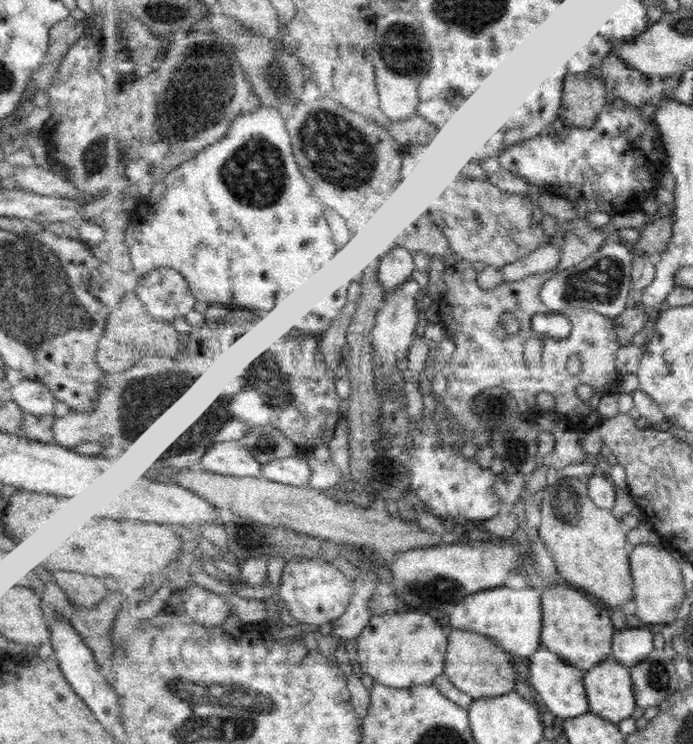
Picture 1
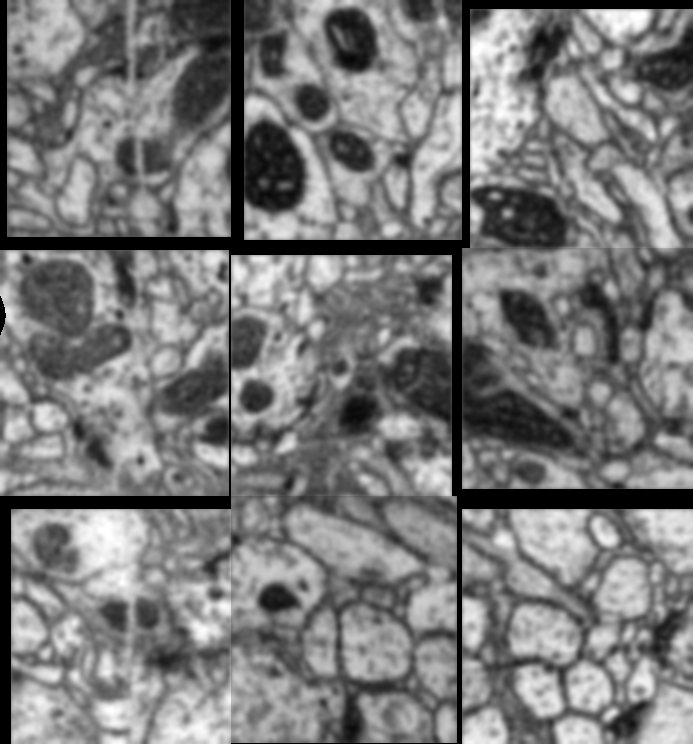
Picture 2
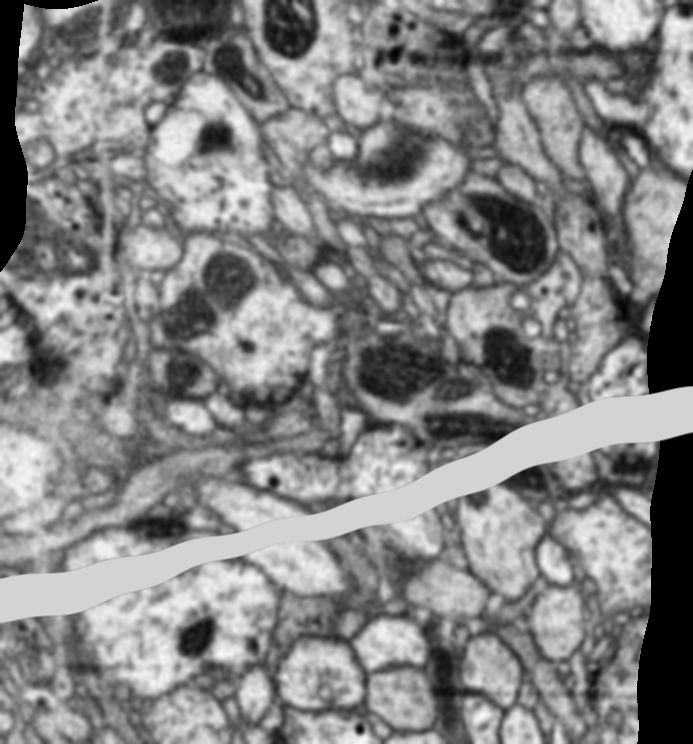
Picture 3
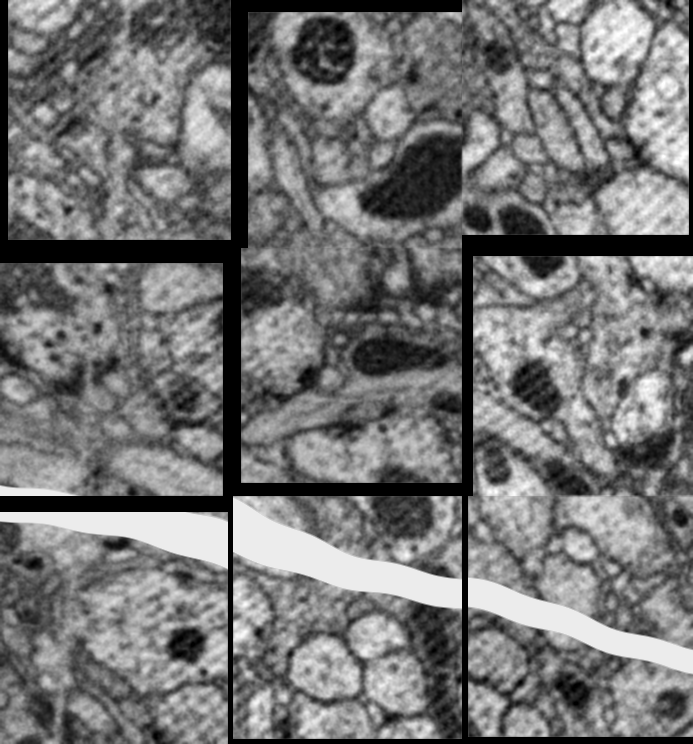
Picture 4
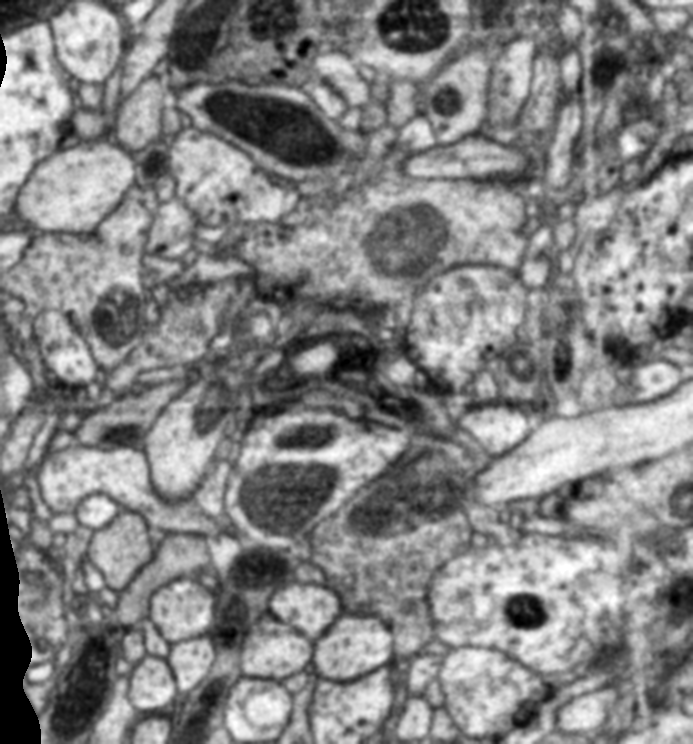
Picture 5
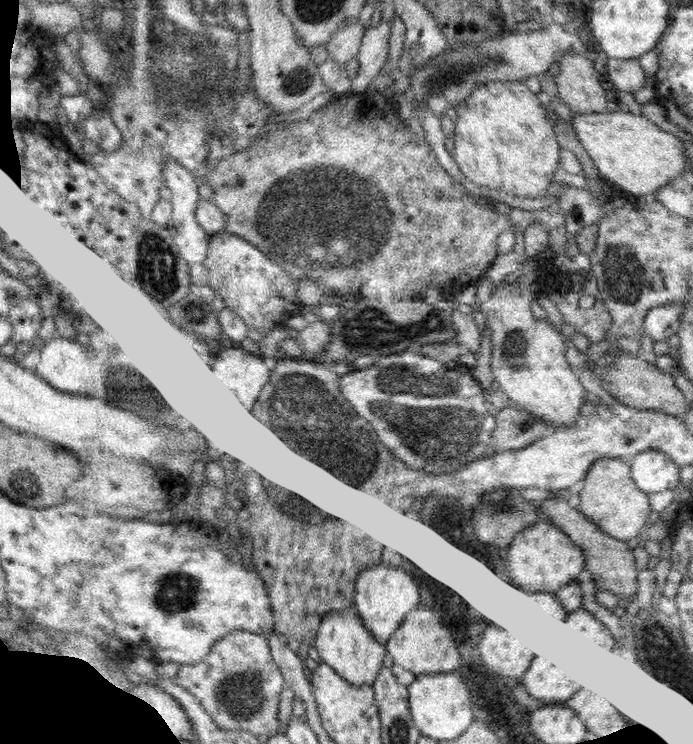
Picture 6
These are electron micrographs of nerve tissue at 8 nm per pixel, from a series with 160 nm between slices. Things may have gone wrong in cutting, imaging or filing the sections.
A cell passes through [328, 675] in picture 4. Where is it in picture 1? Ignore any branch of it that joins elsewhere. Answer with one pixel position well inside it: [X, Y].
[409, 649]

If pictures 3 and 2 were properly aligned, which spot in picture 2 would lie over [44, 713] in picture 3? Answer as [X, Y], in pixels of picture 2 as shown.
[120, 711]

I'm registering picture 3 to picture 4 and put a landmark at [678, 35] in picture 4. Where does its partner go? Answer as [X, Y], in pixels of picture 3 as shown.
[685, 16]

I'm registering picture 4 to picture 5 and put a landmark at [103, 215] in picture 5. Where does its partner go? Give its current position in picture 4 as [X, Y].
[624, 260]

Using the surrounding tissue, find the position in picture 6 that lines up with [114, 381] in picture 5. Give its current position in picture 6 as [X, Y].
[631, 337]

